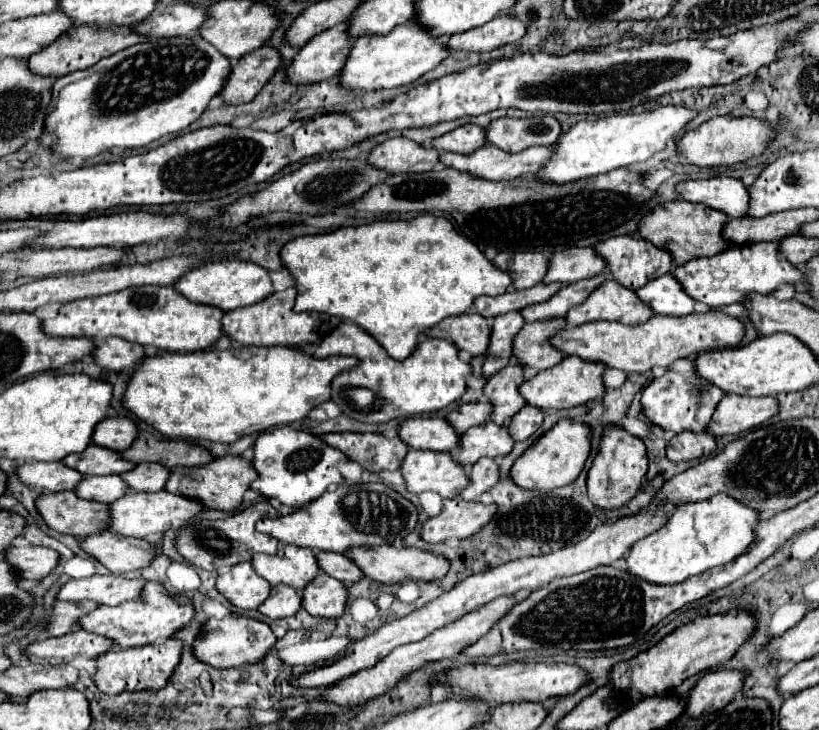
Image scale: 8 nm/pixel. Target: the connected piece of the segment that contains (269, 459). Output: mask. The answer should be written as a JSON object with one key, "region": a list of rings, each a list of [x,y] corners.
{"region":[[[277,427],[273,431],[261,433],[253,445],[253,467],[257,479],[251,483],[251,491],[267,499],[279,499],[283,505],[299,509],[315,499],[319,499],[329,487],[343,481],[339,473],[339,463],[347,461],[343,453],[325,445],[317,437],[305,431],[295,431],[289,427]]]}

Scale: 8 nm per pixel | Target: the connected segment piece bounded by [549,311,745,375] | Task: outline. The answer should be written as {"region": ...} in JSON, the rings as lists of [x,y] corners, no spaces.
{"region":[[[709,311],[709,313],[689,313],[683,317],[665,317],[665,315],[653,315],[649,321],[629,327],[615,321],[595,321],[595,323],[583,323],[579,327],[567,327],[559,333],[555,333],[549,341],[555,349],[559,349],[565,357],[577,355],[583,361],[591,363],[603,363],[609,369],[631,373],[645,373],[653,367],[669,367],[675,359],[697,355],[707,349],[723,349],[733,347],[743,339],[743,323],[737,321],[731,315],[725,315],[721,311]]]}

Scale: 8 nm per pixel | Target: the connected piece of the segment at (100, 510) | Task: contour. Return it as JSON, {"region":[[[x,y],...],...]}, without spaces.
{"region":[[[73,491],[41,493],[35,499],[35,507],[47,527],[73,537],[93,535],[109,521],[107,505],[79,499]]]}

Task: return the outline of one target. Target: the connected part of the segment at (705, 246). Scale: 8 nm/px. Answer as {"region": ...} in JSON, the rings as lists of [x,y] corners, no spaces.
{"region":[[[677,199],[661,203],[655,209],[647,211],[637,225],[637,233],[641,239],[651,241],[655,247],[671,253],[675,265],[683,265],[695,257],[707,257],[727,249],[729,243],[721,237],[721,229],[725,223],[727,223],[725,213],[719,213],[717,209],[699,203],[687,203],[683,199]]]}

